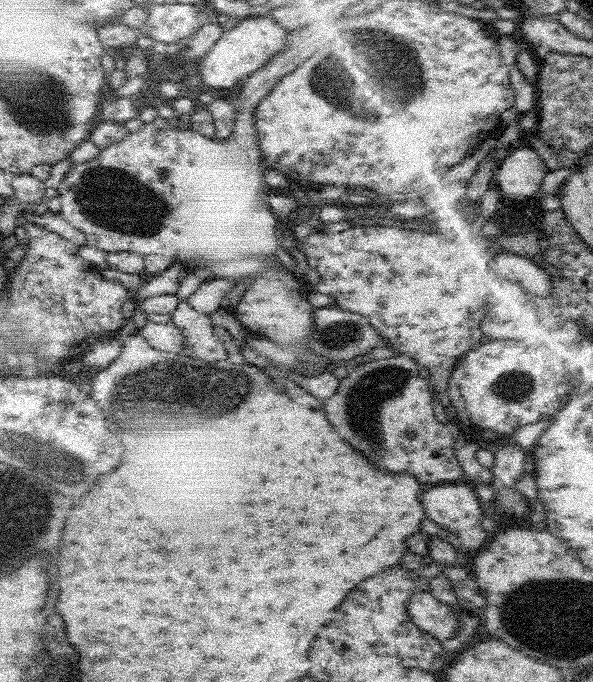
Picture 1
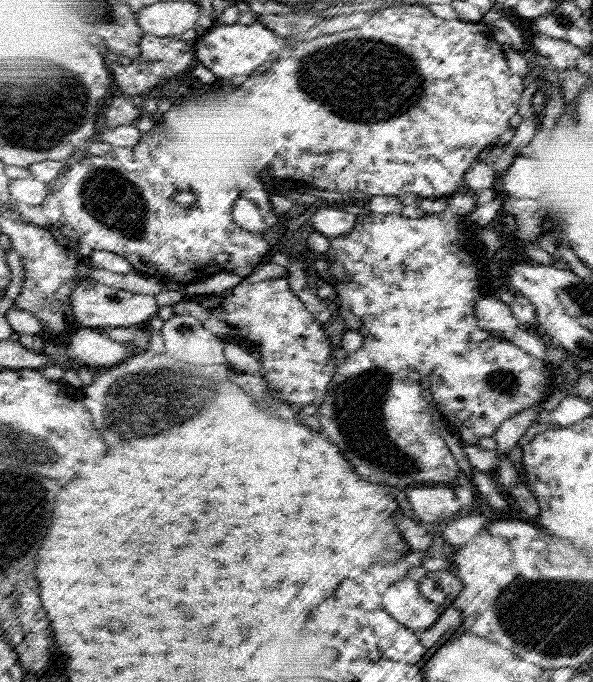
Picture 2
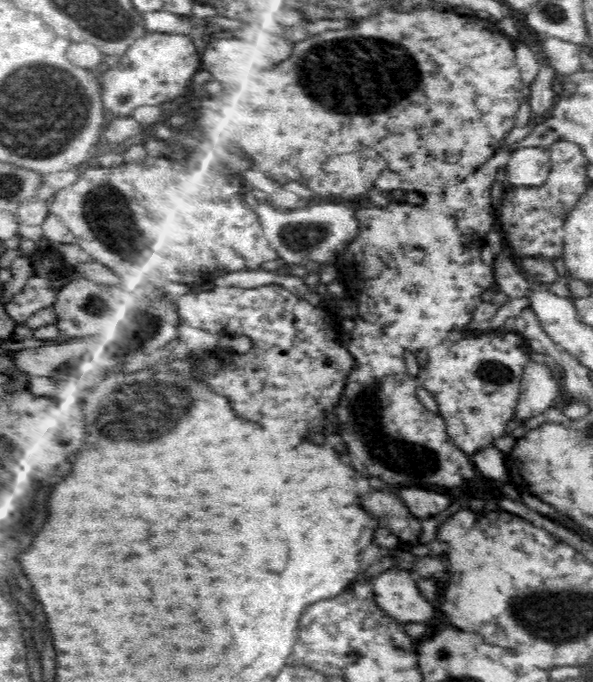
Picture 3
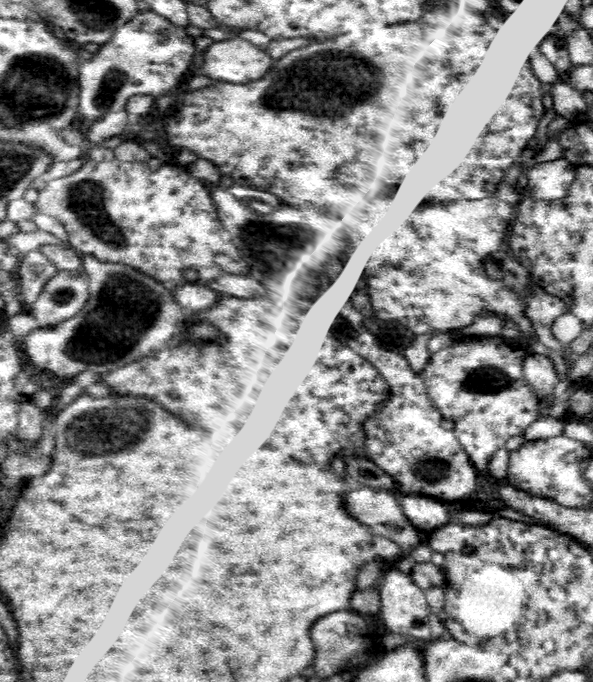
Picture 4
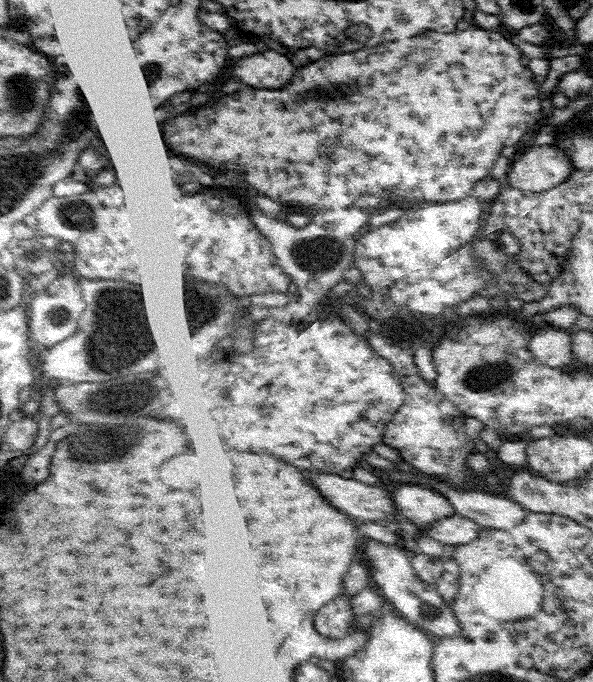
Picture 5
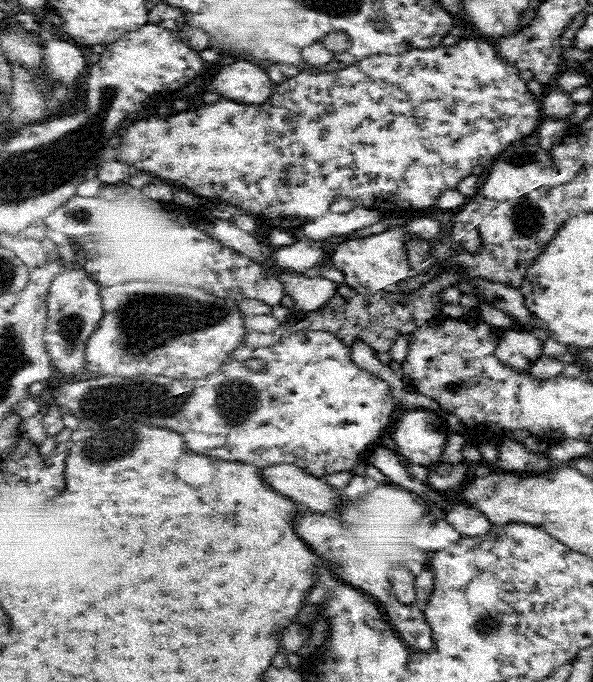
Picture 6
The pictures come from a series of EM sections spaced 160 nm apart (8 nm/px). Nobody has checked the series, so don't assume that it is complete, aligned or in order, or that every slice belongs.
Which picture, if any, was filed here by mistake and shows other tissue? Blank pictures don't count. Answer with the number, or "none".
none

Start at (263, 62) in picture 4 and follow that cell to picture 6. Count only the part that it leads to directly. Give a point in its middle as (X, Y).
(243, 81)

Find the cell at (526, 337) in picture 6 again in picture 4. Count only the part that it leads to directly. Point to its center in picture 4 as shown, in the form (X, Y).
(540, 373)

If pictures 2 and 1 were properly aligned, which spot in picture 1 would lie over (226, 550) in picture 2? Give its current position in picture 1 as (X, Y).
(232, 556)

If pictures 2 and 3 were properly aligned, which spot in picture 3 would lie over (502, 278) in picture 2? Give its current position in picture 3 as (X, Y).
(506, 271)

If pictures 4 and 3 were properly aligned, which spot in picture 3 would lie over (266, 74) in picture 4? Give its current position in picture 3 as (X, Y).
(286, 68)

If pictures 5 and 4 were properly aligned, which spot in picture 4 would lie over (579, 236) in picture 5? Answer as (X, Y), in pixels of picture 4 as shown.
(571, 257)

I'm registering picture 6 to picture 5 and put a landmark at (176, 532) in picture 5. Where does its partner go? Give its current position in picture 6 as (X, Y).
(197, 524)

